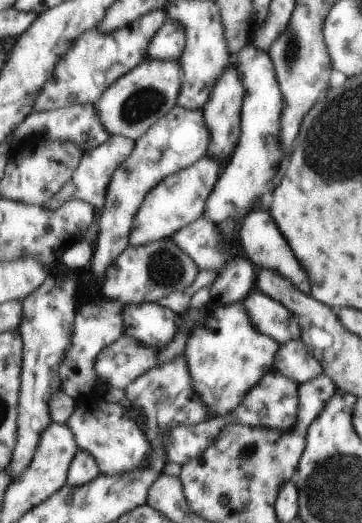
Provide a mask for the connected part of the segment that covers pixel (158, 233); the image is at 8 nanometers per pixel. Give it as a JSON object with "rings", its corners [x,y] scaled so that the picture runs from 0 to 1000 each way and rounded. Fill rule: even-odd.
{"rings":[[[569,296],[536,315],[459,338],[453,346],[431,354],[409,369],[381,411],[376,411],[359,449],[359,468],[406,468],[459,459],[481,446],[494,446],[497,438],[508,438],[536,423],[561,417],[572,400],[575,377],[583,377],[597,350],[608,344],[616,321],[619,314],[608,304]]]}

